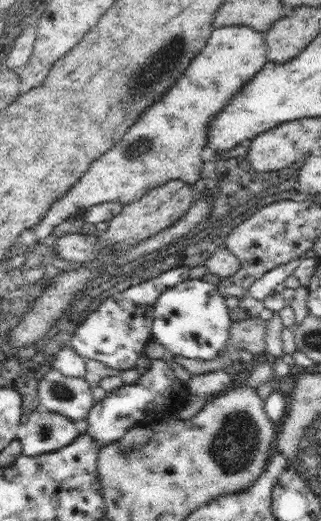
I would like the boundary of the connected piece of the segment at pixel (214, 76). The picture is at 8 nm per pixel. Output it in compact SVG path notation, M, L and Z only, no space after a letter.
M246 25L216 28L212 32L210 40L206 42L204 50L198 54L198 58L188 66L186 74L180 76L180 82L176 82L170 88L170 92L160 102L156 102L156 106L152 106L148 112L144 112L138 118L138 122L128 130L128 134L112 150L108 150L108 154L98 158L75 186L72 186L62 198L52 203L46 216L31 229L36 240L42 241L47 238L48 234L51 234L52 230L67 220L69 216L79 215L92 206L104 202L118 202L125 206L139 200L150 190L174 179L184 180L184 182L193 185L203 171L202 150L208 145L211 123L222 108L230 102L230 98L240 93L240 90L243 90L244 86L263 70L267 61L264 34L260 31Z

